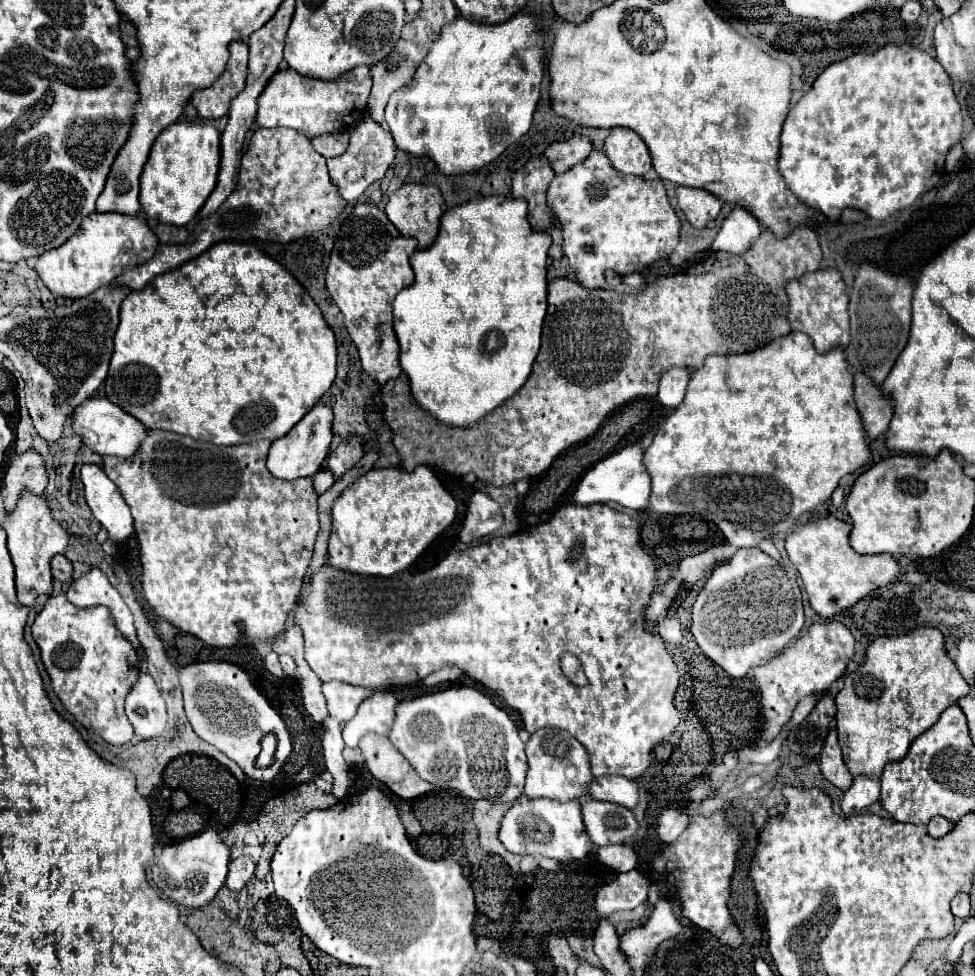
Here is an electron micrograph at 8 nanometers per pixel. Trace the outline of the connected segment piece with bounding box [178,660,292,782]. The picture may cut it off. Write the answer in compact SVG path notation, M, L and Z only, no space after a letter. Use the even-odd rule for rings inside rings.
M210 660L182 666L178 670L178 678L184 694L184 710L194 732L208 744L222 750L228 758L232 758L250 778L270 782L280 770L284 758L290 754L292 744L280 714L254 686L248 672L232 662ZM268 732L274 732L278 738L274 762L268 768L258 768L256 758L260 754L260 738Z

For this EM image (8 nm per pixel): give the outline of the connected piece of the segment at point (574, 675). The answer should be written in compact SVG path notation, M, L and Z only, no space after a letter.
M566 654L564 656L562 670L564 670L564 674L570 678L570 682L574 686L584 686L586 684L586 676L582 674L582 666L580 666L580 662L572 654Z

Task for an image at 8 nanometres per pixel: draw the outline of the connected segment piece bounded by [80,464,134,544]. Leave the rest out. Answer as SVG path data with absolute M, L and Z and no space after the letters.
M96 464L80 466L80 480L84 484L84 498L94 518L108 532L110 540L120 544L134 534L130 508L124 502L118 486Z

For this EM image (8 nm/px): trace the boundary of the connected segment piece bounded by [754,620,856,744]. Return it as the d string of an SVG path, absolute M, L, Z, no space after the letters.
M830 620L824 624L812 624L806 634L794 640L776 658L754 670L754 678L760 688L760 704L764 718L756 744L758 742L770 744L780 734L780 730L790 722L794 708L804 696L828 690L832 682L844 674L848 660L854 656L854 644L856 642L852 632L840 622Z

